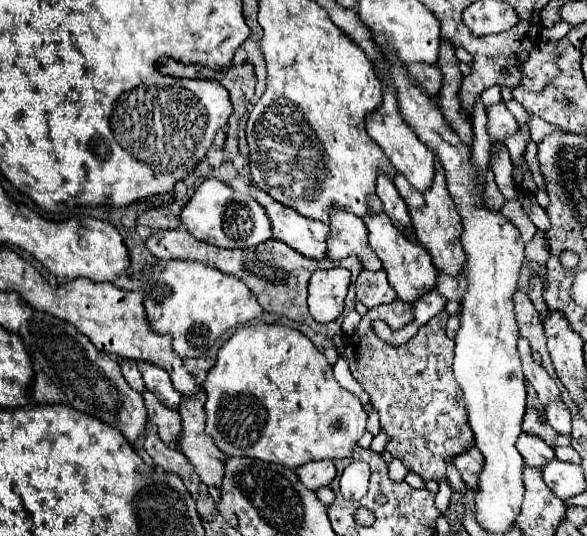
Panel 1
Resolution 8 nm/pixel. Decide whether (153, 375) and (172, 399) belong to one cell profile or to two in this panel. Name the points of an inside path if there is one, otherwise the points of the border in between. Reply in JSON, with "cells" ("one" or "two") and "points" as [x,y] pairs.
{"cells":"one","points":[[166,383]]}

